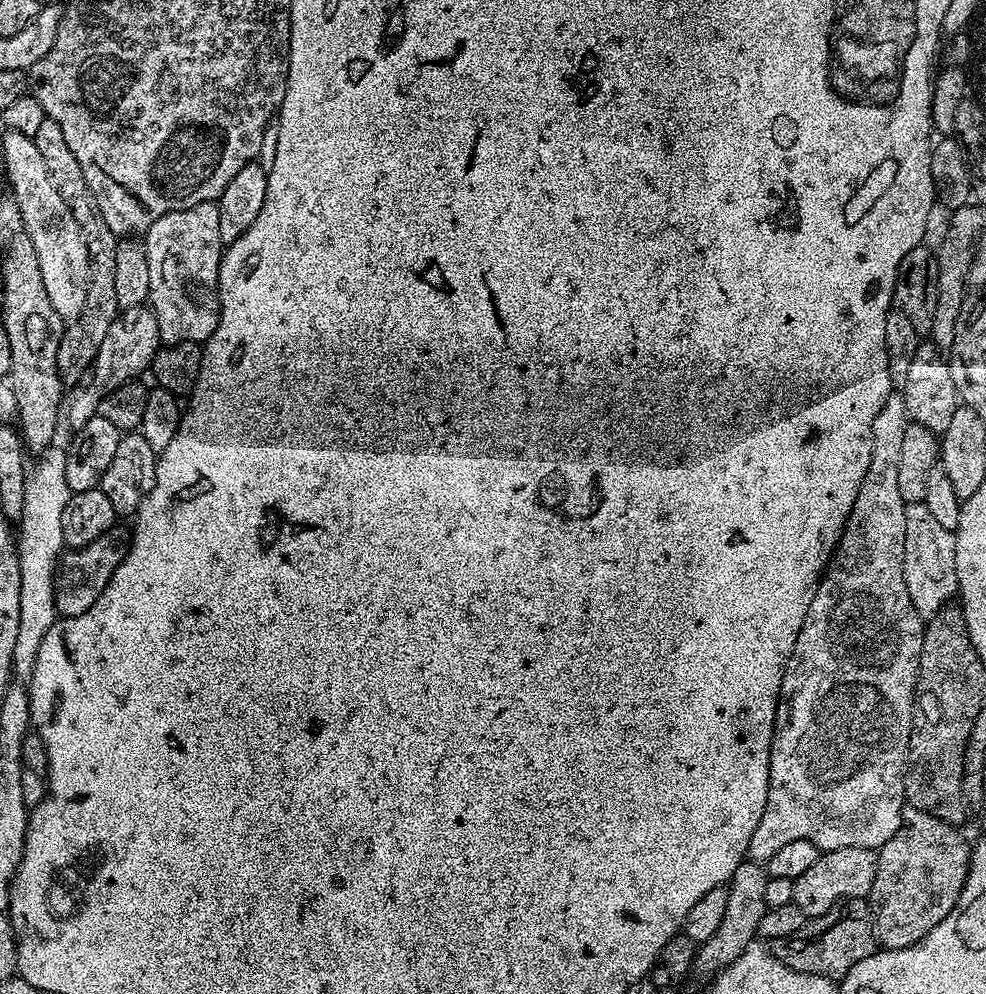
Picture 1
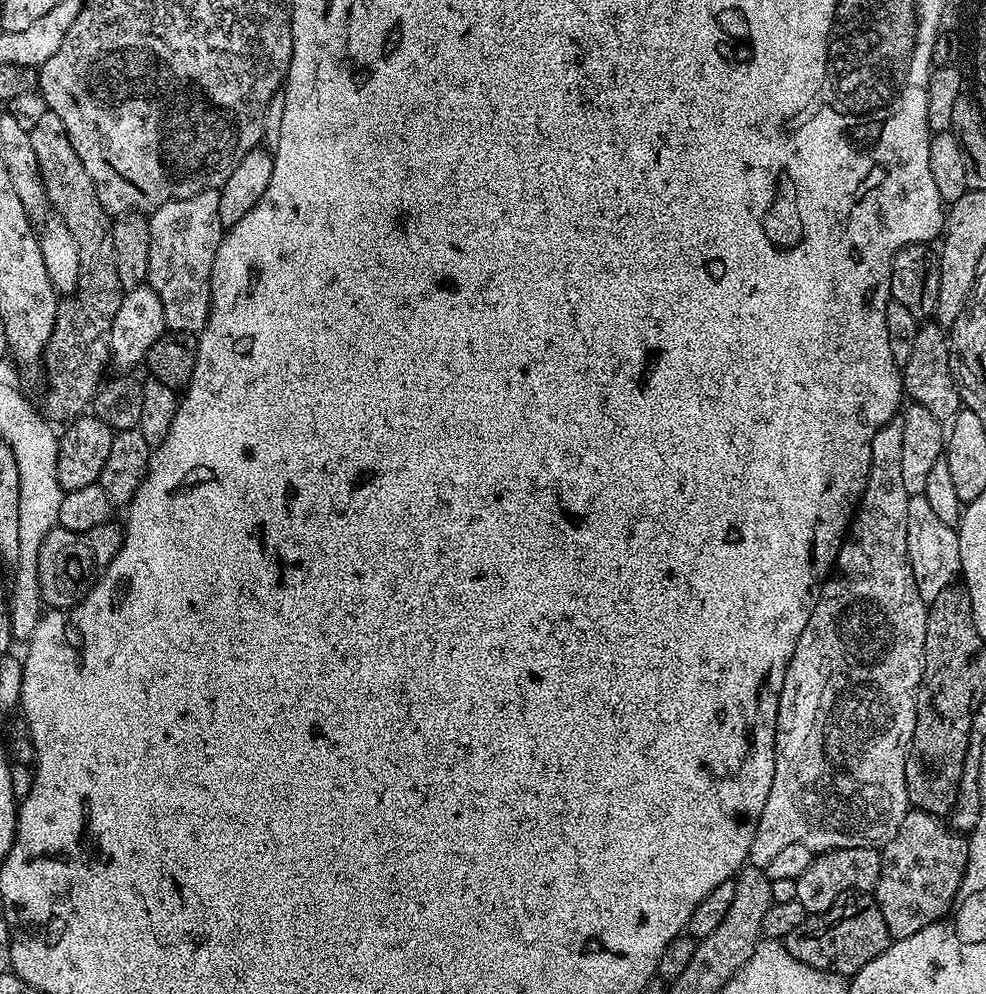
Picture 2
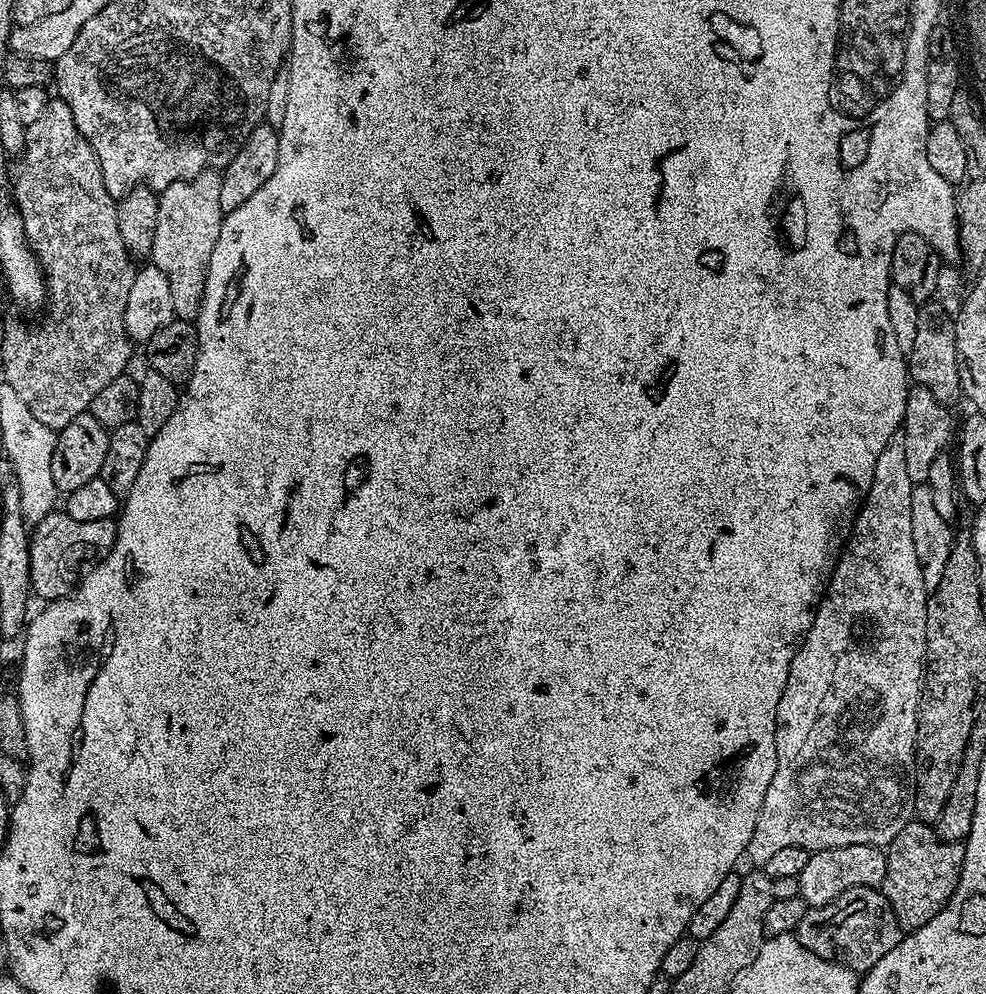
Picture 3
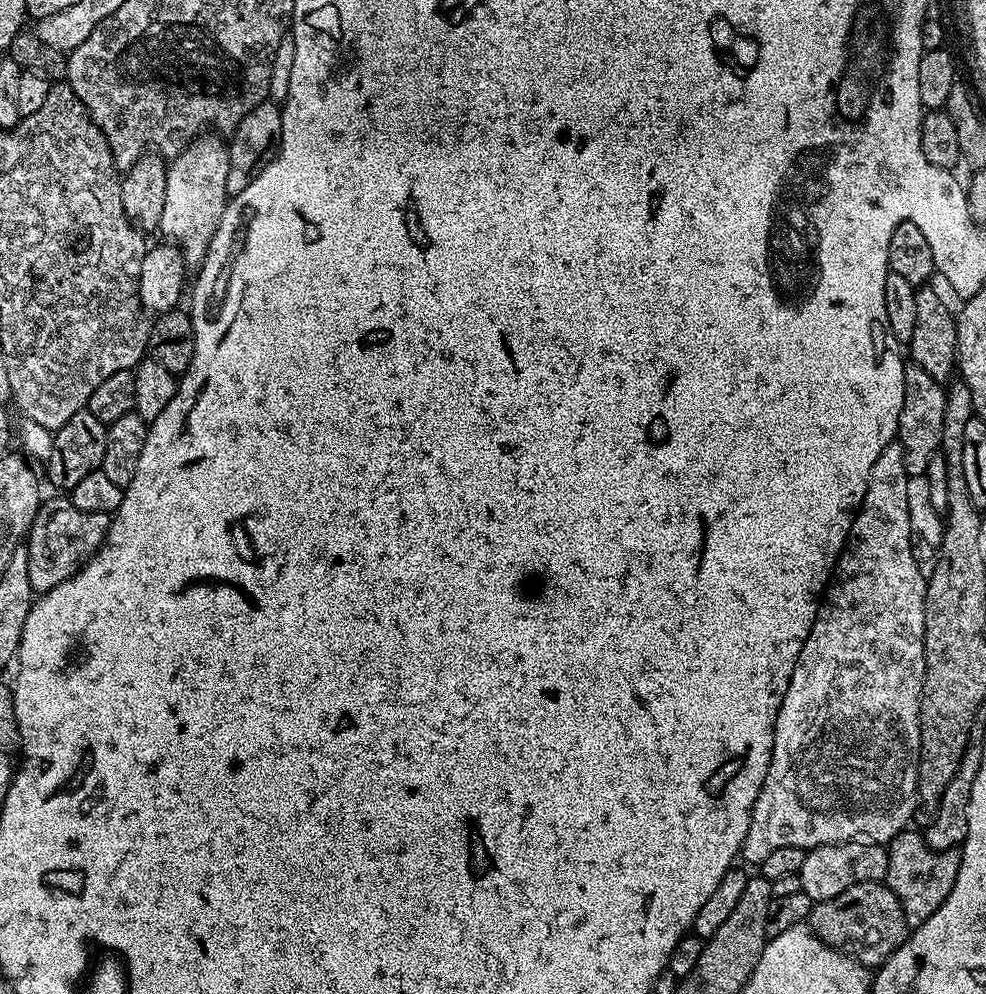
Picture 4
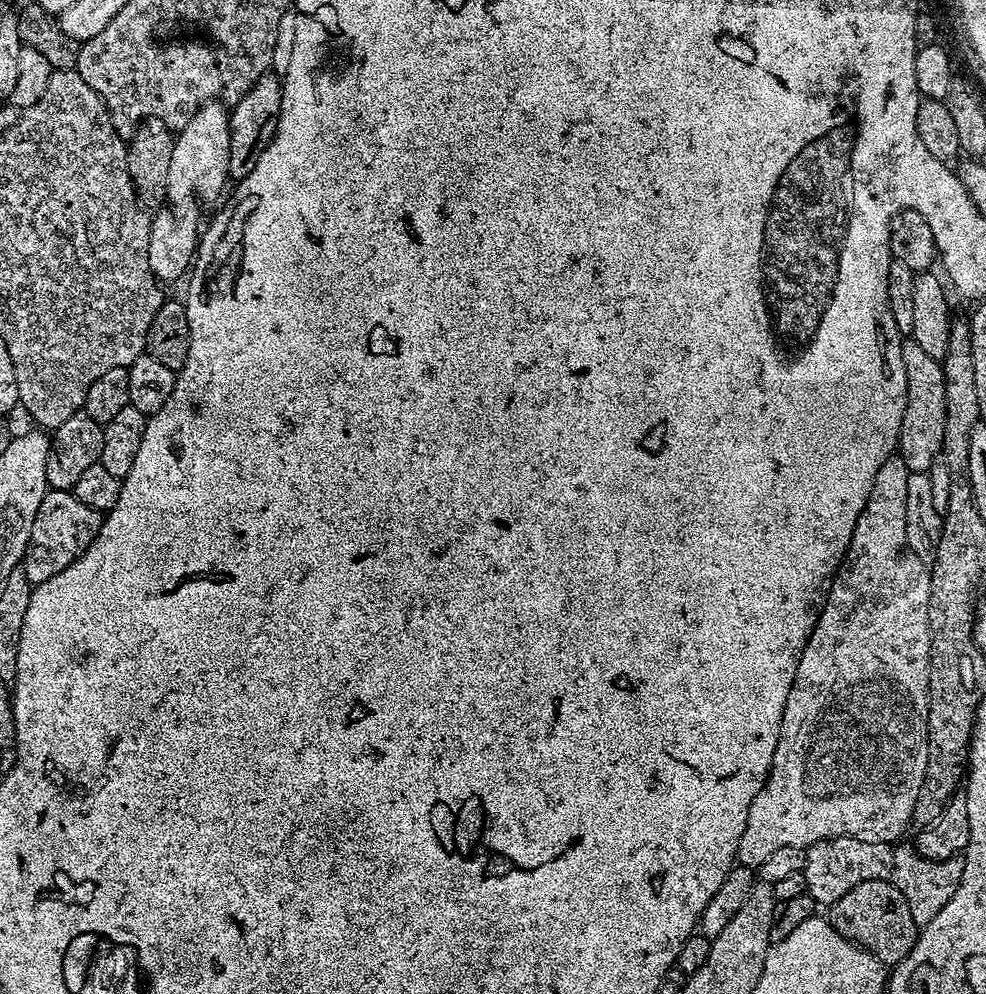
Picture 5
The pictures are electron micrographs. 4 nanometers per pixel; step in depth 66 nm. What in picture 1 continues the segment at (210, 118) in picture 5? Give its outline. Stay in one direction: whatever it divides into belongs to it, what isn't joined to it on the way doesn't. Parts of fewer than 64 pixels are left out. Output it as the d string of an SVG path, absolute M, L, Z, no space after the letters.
M207 200L186 210L162 214L143 233L146 263L150 265L147 303L158 322L161 345L194 342L203 345L218 330L220 321L220 257L218 234L219 203Z

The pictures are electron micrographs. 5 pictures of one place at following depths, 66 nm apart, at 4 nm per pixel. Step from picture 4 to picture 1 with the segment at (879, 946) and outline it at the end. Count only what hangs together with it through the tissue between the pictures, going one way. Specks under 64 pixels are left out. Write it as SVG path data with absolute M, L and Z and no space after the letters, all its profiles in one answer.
M849 900L837 904L826 914L813 916L792 936L771 941L770 951L778 962L806 974L842 978L862 958L877 951L876 933L872 931L872 918L864 900Z

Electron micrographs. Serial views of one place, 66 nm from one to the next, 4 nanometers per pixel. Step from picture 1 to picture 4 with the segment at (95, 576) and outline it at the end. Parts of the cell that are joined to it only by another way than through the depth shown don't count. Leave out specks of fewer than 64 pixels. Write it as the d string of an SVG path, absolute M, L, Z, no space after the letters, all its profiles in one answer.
M45 499L36 511L36 517L28 528L26 547L29 554L30 586L36 594L54 590L80 571L104 546L112 517L107 512L78 510L71 499Z

